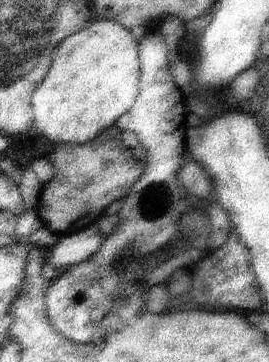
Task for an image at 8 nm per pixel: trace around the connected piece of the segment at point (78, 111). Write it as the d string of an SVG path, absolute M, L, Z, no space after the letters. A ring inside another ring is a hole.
M91 19L85 29L59 43L45 79L31 97L33 127L55 145L89 143L133 107L139 79L139 41L133 33L117 21Z

